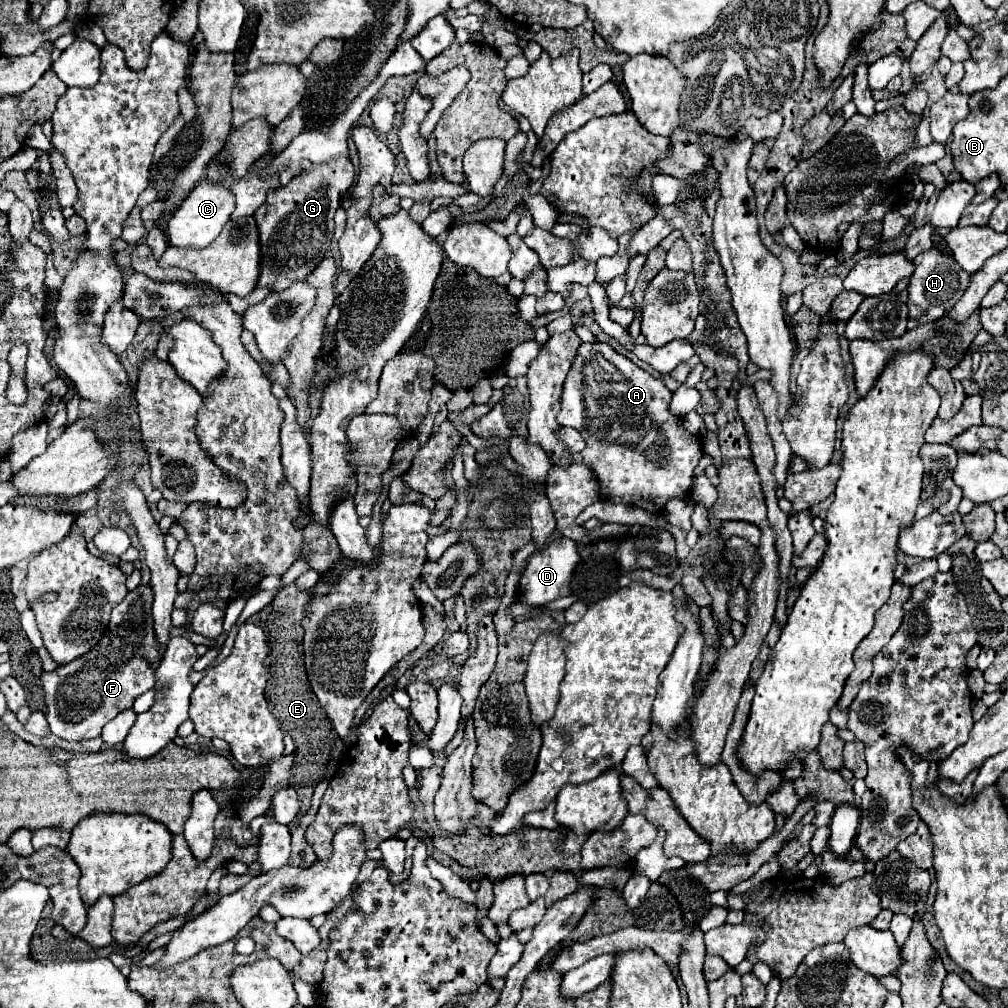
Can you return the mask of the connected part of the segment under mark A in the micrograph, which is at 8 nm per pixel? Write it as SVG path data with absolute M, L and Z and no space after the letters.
M594 342L594 344L582 344L578 348L578 354L574 358L574 364L568 372L568 378L566 378L566 384L564 384L564 392L562 392L562 410L558 412L556 420L558 424L564 424L564 426L572 426L580 432L580 436L584 438L586 442L586 448L580 452L582 454L582 464L586 464L596 480L598 480L598 486L600 486L600 496L610 502L610 504L658 504L658 510L668 504L668 500L672 498L680 498L680 500L686 500L690 496L690 488L692 488L692 482L694 482L694 468L698 466L700 458L704 456L702 452L702 444L700 444L700 438L690 434L684 426L682 426L682 418L674 416L668 406L670 406L670 398L672 398L672 392L666 388L666 384L654 376L650 376L646 370L638 368L634 362L630 362L626 356L618 354L610 344L602 344L602 342Z

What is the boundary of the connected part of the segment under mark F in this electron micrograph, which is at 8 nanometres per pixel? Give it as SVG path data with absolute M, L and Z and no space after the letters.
M140 584L128 596L112 610L110 626L106 628L100 644L96 644L90 652L84 656L72 660L70 664L60 666L54 672L42 674L42 686L44 686L44 702L46 702L46 720L50 724L52 734L64 738L64 740L88 740L100 736L100 730L106 722L110 722L120 712L132 708L134 700L150 690L154 686L154 674L160 658L158 640L154 636L154 620L152 620L152 590L150 586Z

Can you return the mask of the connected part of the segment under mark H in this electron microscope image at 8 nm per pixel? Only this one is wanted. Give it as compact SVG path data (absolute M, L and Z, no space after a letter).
M936 248L918 254L914 258L914 274L912 274L910 284L908 284L910 318L916 318L924 324L940 320L962 298L964 290L968 288L968 280L970 280L970 274L964 272L952 258L944 256Z

